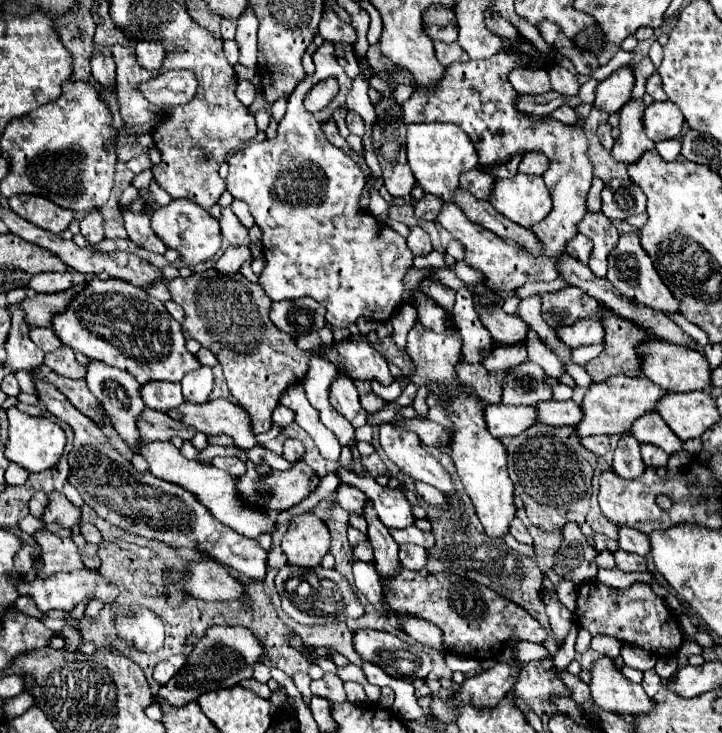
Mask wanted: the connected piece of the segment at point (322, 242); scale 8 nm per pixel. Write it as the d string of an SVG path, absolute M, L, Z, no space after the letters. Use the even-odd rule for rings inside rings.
M325 42L313 54L313 62L317 68L315 74L307 76L295 88L293 96L289 96L287 100L287 114L279 122L277 138L265 142L251 142L229 158L227 190L233 194L233 198L243 200L249 206L255 224L263 230L263 248L267 254L265 254L265 270L259 276L259 282L265 294L273 302L311 296L327 310L325 316L329 326L337 326L337 328L347 328L357 318L385 322L401 304L403 276L413 266L413 254L407 248L403 236L399 236L385 222L375 220L371 214L367 214L357 206L359 194L367 178L359 168L359 164L355 164L345 150L333 146L321 132L321 120L329 120L333 110L345 104L345 98L351 88L351 80L347 78L345 70L337 64L337 58L333 56L333 44L329 42ZM327 78L335 78L339 82L337 96L321 112L307 112L303 106L305 94L315 84Z

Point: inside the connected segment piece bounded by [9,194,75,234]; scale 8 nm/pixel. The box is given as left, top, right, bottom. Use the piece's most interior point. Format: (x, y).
(36, 209)

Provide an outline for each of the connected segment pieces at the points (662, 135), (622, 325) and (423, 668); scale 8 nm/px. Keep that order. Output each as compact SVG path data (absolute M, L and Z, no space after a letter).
M653 102L645 108L645 132L653 142L677 138L681 134L685 120L677 104L673 102Z
M605 314L603 318L605 324L605 350L603 356L597 360L603 362L603 368L587 368L589 376L593 382L607 380L617 374L627 374L627 376L637 376L639 374L639 356L635 352L635 346L641 342L651 340L647 332L641 332L635 324L629 324L629 320L621 320L621 316Z
M359 630L353 636L353 646L363 660L381 666L389 676L397 680L403 678L407 682L413 682L427 678L433 668L433 662L423 646L411 646L399 636L387 632Z

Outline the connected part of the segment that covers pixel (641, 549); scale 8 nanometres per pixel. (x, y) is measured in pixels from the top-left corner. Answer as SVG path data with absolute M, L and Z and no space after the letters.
M621 526L617 542L619 542L619 548L625 550L625 552L635 552L639 556L649 556L649 538L643 532Z

